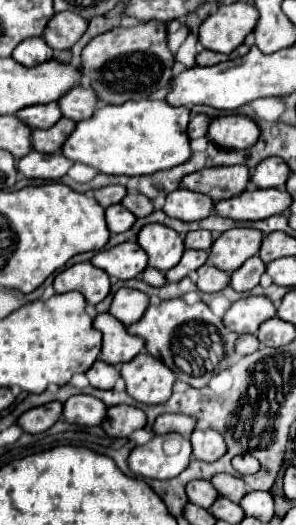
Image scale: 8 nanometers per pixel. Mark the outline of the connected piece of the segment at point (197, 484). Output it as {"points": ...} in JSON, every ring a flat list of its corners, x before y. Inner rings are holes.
{"points":[[191,481,191,485,187,485,187,497,191,503,209,509,219,497,219,491,211,485,211,481]]}

